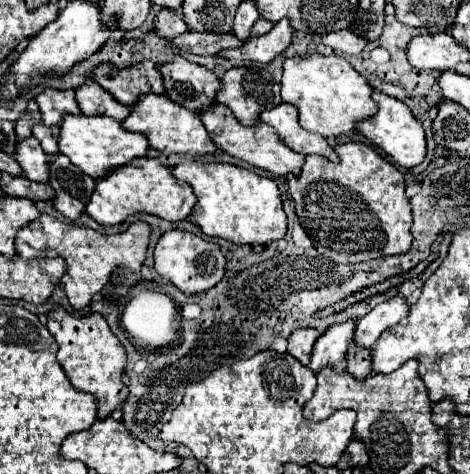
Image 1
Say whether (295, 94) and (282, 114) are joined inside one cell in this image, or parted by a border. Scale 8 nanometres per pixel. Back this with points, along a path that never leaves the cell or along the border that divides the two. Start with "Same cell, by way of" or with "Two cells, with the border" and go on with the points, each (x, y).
Two cells, with the border (282, 102), (290, 103), (296, 107), (298, 122), (303, 129), (327, 138)

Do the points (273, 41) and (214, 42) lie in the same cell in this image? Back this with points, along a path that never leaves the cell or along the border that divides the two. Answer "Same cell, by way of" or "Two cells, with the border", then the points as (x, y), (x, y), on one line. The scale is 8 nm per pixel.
Two cells, with the border (218, 55), (219, 53), (226, 51), (227, 49), (236, 49), (242, 47), (244, 45), (244, 42)

